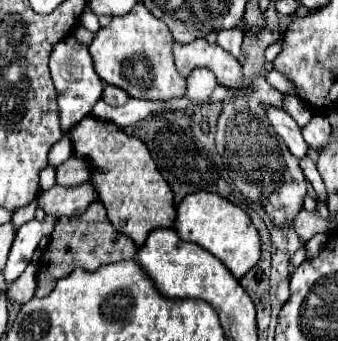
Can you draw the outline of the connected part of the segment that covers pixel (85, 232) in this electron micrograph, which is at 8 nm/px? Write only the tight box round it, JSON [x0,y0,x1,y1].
[35,201,137,297]

